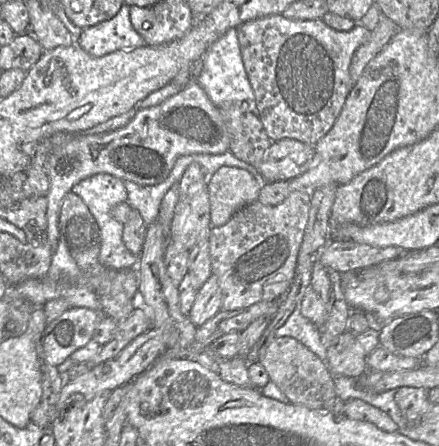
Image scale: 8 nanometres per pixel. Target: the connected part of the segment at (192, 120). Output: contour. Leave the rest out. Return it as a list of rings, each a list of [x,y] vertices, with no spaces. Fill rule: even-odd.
[[[197,77],[161,104],[137,110],[132,120],[122,128],[99,134],[61,132],[49,140],[50,149],[53,148],[46,156],[50,181],[46,218],[52,251],[60,238],[58,217],[62,200],[81,180],[106,173],[143,186],[155,185],[169,176],[180,156],[220,154],[229,151],[230,145],[222,113],[198,84]]]

